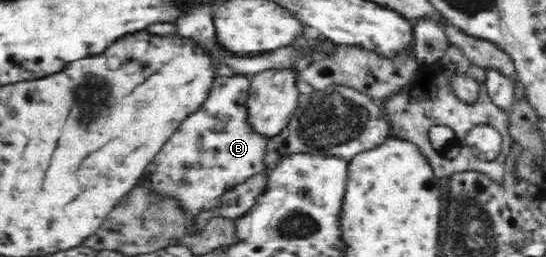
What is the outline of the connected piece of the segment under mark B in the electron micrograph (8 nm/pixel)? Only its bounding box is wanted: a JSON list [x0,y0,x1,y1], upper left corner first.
[142,76,269,217]

